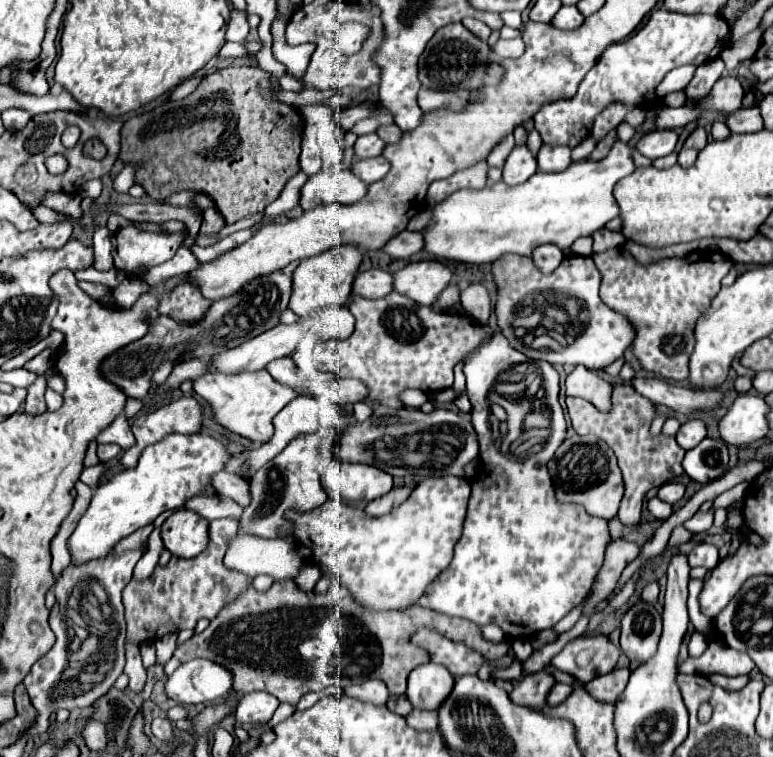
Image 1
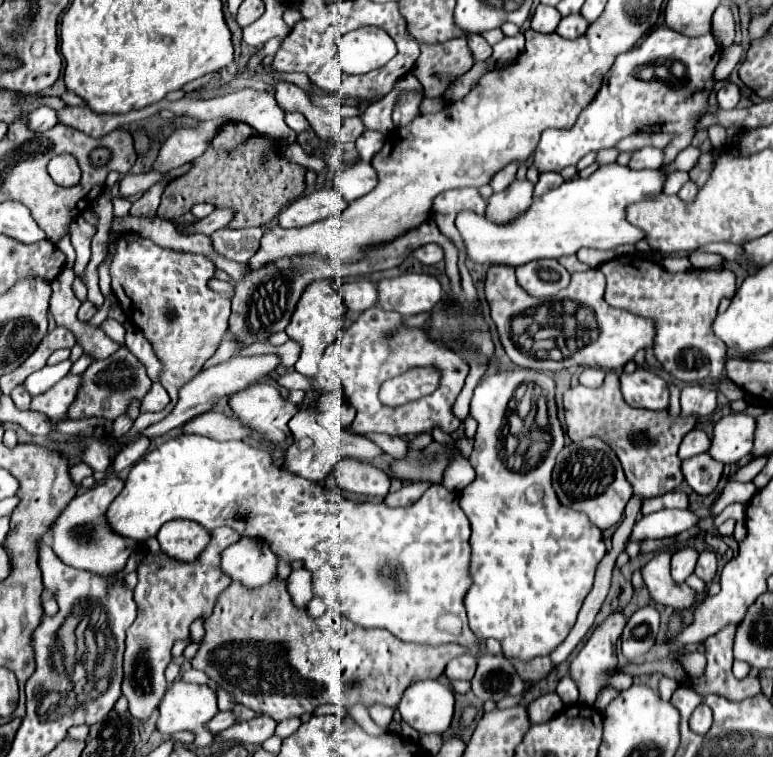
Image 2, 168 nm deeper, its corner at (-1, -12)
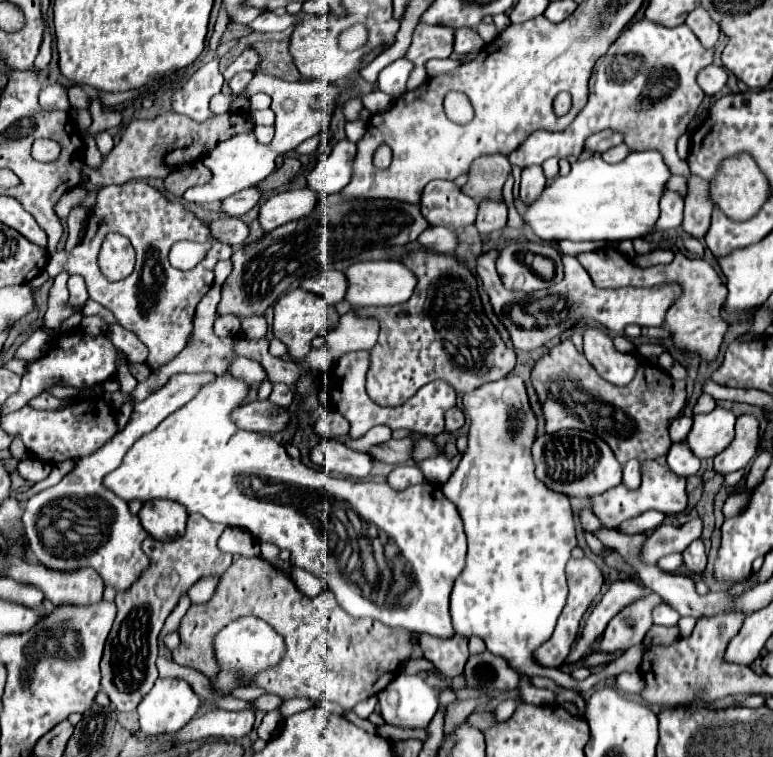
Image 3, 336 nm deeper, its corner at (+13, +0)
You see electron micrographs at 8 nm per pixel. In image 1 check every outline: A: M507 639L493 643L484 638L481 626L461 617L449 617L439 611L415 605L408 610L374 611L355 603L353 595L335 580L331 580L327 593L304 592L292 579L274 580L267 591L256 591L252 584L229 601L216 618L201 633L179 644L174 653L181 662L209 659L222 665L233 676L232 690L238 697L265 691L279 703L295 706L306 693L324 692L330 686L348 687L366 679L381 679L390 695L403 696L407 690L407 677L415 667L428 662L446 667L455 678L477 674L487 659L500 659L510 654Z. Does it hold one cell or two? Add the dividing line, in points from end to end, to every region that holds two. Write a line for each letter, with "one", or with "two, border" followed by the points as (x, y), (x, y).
A: two, border (485, 660), (473, 648), (432, 629), (421, 627), (410, 639), (429, 653), (431, 661)

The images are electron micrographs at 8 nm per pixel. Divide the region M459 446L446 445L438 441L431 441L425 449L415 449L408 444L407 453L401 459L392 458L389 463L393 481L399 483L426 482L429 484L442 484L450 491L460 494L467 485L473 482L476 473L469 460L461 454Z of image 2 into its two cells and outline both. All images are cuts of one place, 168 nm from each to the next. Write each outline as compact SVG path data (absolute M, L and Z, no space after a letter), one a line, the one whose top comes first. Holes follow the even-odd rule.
M431 441L425 449L415 449L408 444L407 453L401 459L392 458L389 463L393 481L399 483L426 482L442 484L444 473L453 459L462 456L459 446Z
M458 456L447 467L442 485L454 493L460 494L460 491L473 482L475 476L475 470L471 467L469 460L464 456Z

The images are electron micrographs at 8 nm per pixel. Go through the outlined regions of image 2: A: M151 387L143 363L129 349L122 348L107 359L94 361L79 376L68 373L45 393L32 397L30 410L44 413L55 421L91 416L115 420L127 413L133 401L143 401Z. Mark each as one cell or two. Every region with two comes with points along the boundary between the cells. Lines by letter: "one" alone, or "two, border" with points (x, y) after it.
A: two, border (79, 375), (79, 385), (66, 412), (67, 418)

